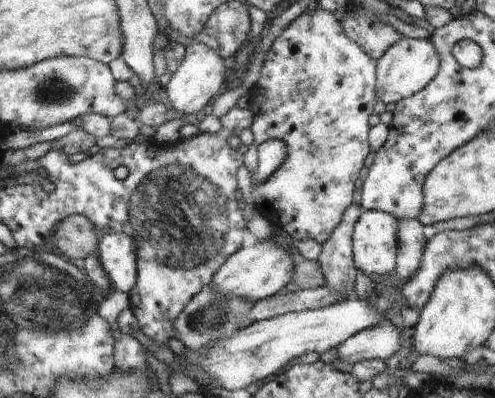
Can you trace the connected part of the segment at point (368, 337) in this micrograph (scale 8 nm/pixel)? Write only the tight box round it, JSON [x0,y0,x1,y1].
[338,316,402,364]

